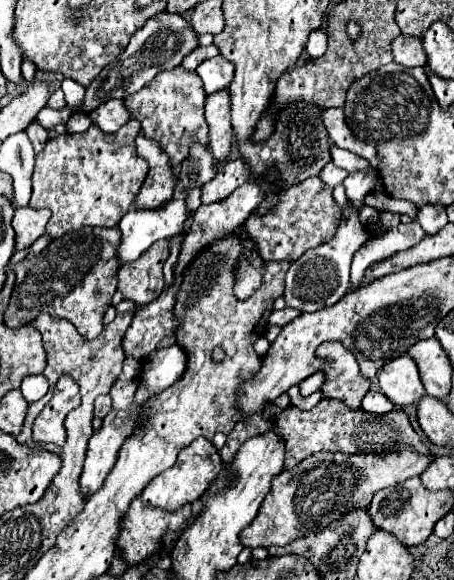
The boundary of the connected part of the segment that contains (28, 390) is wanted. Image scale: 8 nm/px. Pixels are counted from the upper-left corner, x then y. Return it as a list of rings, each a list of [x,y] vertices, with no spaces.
[[[43,375],[27,377],[27,379],[23,379],[23,383],[21,383],[21,393],[23,393],[23,397],[25,397],[29,403],[39,401],[39,399],[47,393],[47,389],[49,389],[49,383],[47,383],[47,379],[45,379]]]

